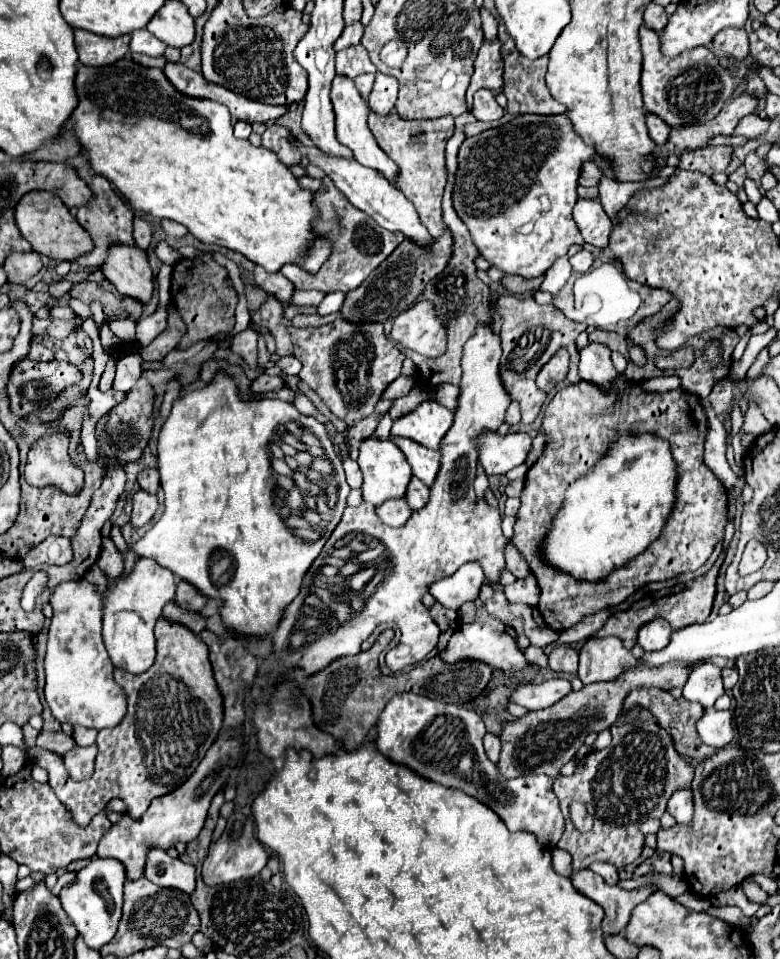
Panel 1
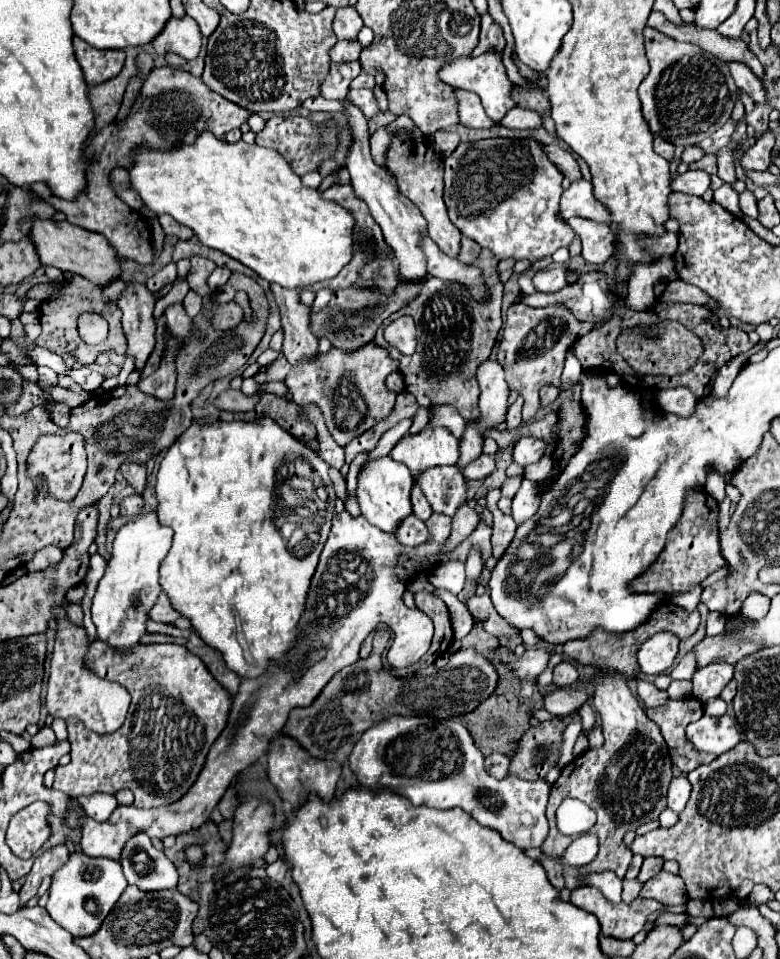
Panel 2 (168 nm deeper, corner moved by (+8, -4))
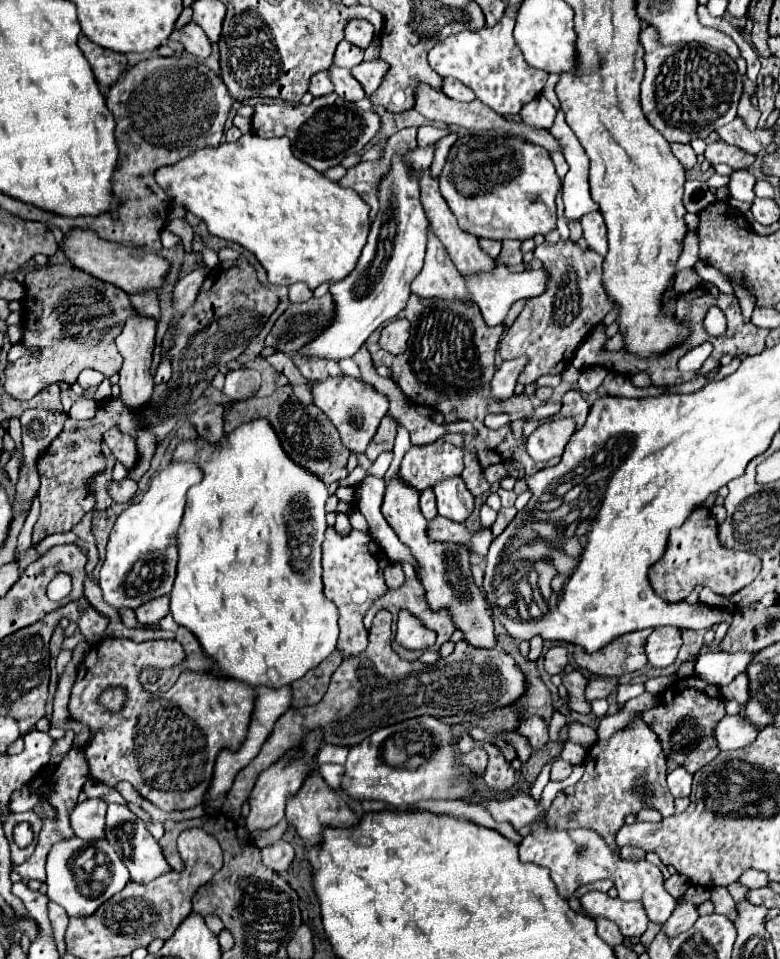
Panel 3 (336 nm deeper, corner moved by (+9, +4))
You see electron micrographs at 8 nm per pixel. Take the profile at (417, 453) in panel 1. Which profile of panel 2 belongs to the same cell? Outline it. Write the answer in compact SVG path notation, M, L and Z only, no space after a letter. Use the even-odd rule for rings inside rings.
M435 466L433 470L425 470L425 474L417 478L417 484L421 486L431 508L447 516L453 516L455 510L467 500L465 478L457 466Z

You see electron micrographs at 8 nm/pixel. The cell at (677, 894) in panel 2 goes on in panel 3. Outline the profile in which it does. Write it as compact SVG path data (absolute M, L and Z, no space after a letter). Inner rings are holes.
M672 874L668 880L666 880L666 890L670 890L670 894L676 898L676 900L682 900L684 898L684 892L688 890L688 878L680 876L680 874Z

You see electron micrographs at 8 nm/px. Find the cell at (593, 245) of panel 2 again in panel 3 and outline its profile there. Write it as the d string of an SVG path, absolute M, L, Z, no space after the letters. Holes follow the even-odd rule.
M590 212L580 220L582 228L584 228L584 238L586 244L598 252L598 254L606 254L608 250L608 242L606 242L606 226L604 226L604 218L600 212Z

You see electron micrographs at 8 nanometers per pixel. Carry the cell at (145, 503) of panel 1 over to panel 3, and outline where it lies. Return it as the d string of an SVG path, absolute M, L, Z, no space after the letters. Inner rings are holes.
M124 478L120 482L116 480L110 480L108 482L108 494L114 498L114 502L120 502L120 504L126 504L132 500L132 496L136 494L138 486L132 478Z

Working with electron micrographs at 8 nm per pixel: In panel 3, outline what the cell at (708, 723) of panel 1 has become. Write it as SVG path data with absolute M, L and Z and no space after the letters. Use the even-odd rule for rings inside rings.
M724 716L716 726L716 740L720 750L738 750L750 746L756 740L758 728L748 722L744 716Z

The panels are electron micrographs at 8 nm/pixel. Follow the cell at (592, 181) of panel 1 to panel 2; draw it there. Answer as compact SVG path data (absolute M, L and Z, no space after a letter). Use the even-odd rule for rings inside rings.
M553 144L543 146L543 148L545 148L545 152L549 154L549 158L553 160L553 164L557 164L557 168L561 170L561 174L563 174L565 178L569 178L571 182L575 182L577 178L581 178L579 164L577 164L577 160L575 160L569 152L565 152L565 150L561 150L559 146L553 146Z

